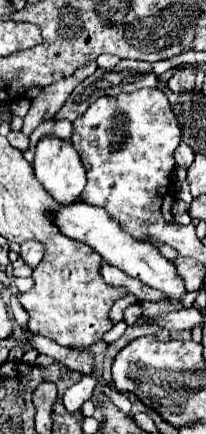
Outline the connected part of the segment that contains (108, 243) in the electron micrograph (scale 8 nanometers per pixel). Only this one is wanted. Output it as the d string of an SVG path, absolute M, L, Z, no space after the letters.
M76 201L76 203L70 203L70 205L58 205L58 209L50 215L50 219L54 221L54 225L66 237L84 241L86 245L90 245L92 249L96 249L96 253L100 253L106 261L110 261L110 265L122 269L130 277L136 277L136 279L144 281L146 285L162 291L168 299L180 301L180 299L184 299L188 295L184 279L176 271L174 263L168 261L168 259L164 259L154 245L138 241L138 239L130 237L126 231L122 231L118 227L118 223L104 209L98 209L98 207L88 205L84 201Z

